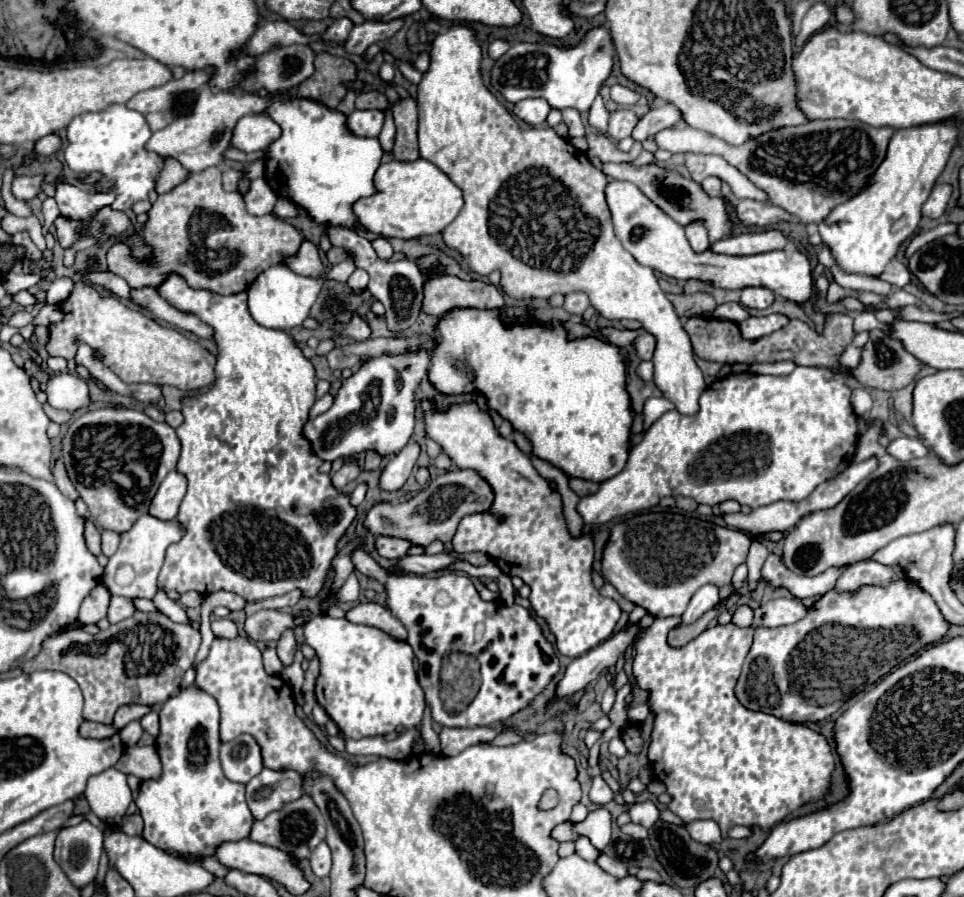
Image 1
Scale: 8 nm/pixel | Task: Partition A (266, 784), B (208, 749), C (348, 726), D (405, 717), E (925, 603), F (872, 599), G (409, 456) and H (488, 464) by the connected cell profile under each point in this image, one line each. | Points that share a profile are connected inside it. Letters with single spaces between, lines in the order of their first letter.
A
B
C D
E F
G
H

